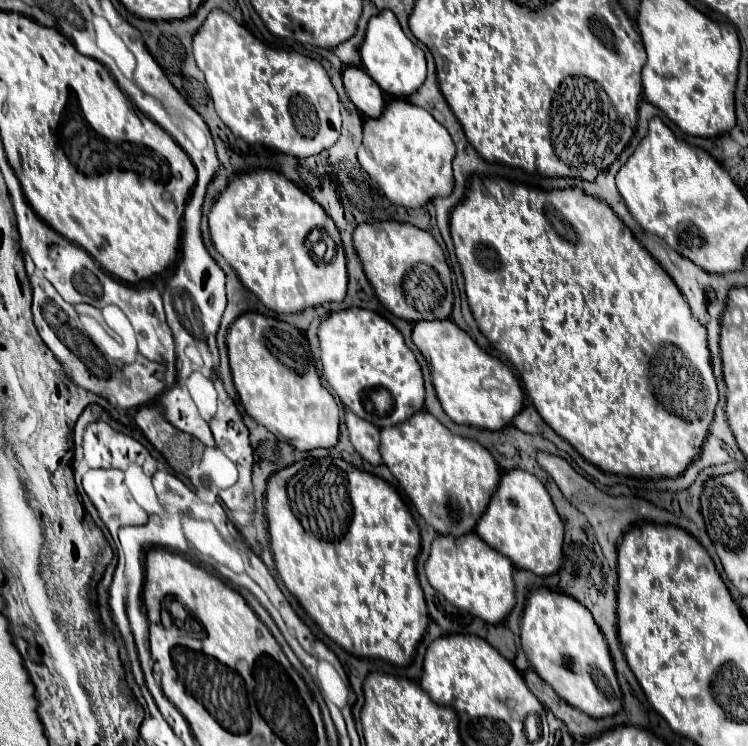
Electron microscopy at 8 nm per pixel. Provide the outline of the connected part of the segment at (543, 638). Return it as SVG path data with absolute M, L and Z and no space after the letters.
M533 587L527 593L525 611L521 617L521 647L533 671L571 707L595 719L615 715L621 709L621 689L617 683L615 667L613 667L605 637L599 631L597 623L593 621L591 611L587 607L581 607L581 603L577 603L573 597L559 591L551 591L547 587Z

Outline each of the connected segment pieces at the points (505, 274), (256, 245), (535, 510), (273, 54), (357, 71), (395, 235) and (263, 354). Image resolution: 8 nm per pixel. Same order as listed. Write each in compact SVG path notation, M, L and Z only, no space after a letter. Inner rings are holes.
M475 175L467 187L465 199L457 203L457 207L451 213L451 237L465 277L471 313L487 341L515 365L543 421L557 435L569 441L589 463L593 463L605 473L649 479L681 475L681 471L685 471L685 467L699 455L719 401L717 383L709 361L707 335L701 323L693 319L689 305L685 303L685 299L681 299L681 291L677 291L673 279L669 279L663 267L649 255L645 247L641 247L641 243L633 237L631 229L615 215L615 211L601 199L591 197L577 187L543 191L535 187L515 185L501 177Z
M257 169L249 173L241 173L233 177L227 187L219 193L215 205L209 213L209 233L213 239L215 249L223 255L223 259L233 267L241 283L253 291L265 307L269 307L275 313L299 313L307 307L317 307L329 301L343 301L347 293L347 265L345 265L345 253L341 247L339 231L333 223L333 219L323 211L321 205L317 205L305 191L301 191L291 179L285 179L283 175L269 171L269 169ZM321 227L325 229L337 243L337 255L333 257L333 267L319 267L305 245L305 237L311 233L311 229Z
M511 469L501 475L489 505L475 527L475 533L485 539L489 547L509 557L517 569L527 569L535 575L551 575L561 567L563 523L541 481L521 469Z
M213 9L195 33L193 55L197 67L205 73L209 95L215 103L217 115L239 139L247 143L261 143L293 157L319 155L323 149L329 149L333 143L337 143L341 131L339 97L319 61L301 53L285 50L280 52L265 47L243 25L239 25L229 13L221 9Z
M345 67L343 71L343 83L349 99L355 103L355 107L365 115L365 117L377 117L381 115L385 107L383 91L369 79L369 73L361 67Z
M361 223L353 231L355 251L379 301L409 323L447 319L453 309L451 273L445 255L429 231L409 223Z
M243 313L229 327L227 349L233 383L247 415L299 451L337 445L339 409L319 381L303 331L261 313Z

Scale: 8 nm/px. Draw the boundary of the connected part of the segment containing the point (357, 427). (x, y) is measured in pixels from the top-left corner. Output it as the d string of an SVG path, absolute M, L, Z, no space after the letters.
M345 411L345 425L349 431L349 441L353 443L355 451L371 465L379 465L381 463L379 429L373 423L357 417L353 411Z

